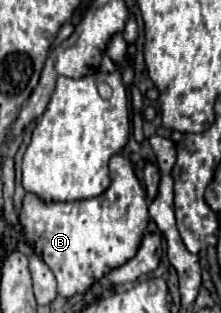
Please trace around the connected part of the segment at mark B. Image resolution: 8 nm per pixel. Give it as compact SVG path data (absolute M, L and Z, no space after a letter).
M121 153L113 155L109 161L109 173L111 173L111 185L99 197L93 197L93 199L83 199L83 201L75 201L75 203L45 203L31 193L25 195L23 209L19 213L19 221L25 229L27 239L33 243L35 253L53 271L55 279L57 279L57 291L63 297L83 295L95 281L105 277L111 269L127 263L137 253L137 249L139 249L137 241L143 239L145 227L149 223L147 193L141 187L139 179L135 177L131 161L127 157L123 157Z

